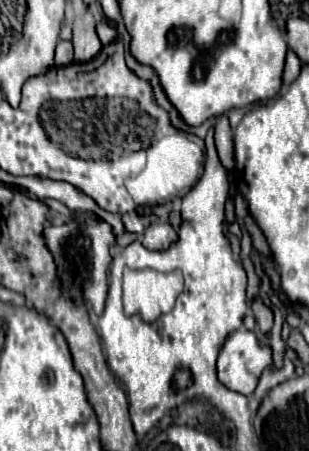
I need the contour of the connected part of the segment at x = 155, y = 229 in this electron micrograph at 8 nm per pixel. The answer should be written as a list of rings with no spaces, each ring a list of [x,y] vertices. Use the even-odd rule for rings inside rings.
[[[154,223],[146,229],[144,233],[144,247],[148,249],[156,249],[156,251],[166,251],[174,241],[178,239],[176,231],[172,229],[170,223]]]

